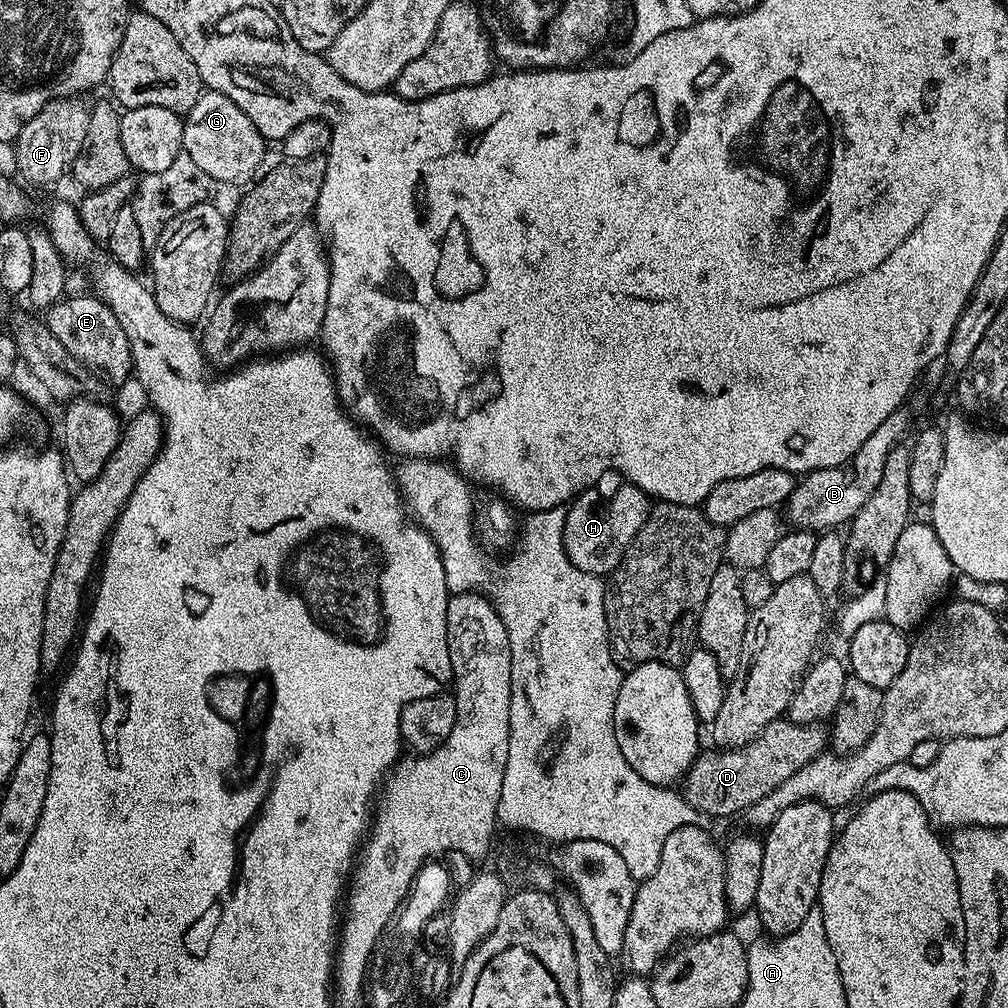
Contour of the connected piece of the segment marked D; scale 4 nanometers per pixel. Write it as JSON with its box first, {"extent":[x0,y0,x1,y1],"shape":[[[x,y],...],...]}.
{"extent":[682,718,830,818],"shape":[[[787,718],[775,720],[762,730],[762,734],[758,734],[758,738],[746,742],[746,746],[711,750],[712,752],[701,751],[696,761],[690,766],[688,775],[682,781],[683,798],[694,810],[713,818],[732,816],[735,812],[747,813],[748,808],[754,806],[754,802],[762,802],[762,798],[766,798],[766,794],[770,794],[775,788],[782,786],[782,782],[786,782],[786,778],[798,774],[798,770],[802,770],[802,766],[806,766],[806,762],[818,758],[821,752],[829,747],[829,744],[830,732],[827,727],[820,724],[795,724]]]}

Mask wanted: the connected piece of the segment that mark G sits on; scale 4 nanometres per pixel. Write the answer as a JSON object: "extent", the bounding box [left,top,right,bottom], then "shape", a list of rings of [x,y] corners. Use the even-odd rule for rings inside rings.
{"extent":[183,88,268,186],"shape":[[[211,88],[203,91],[198,102],[185,113],[183,121],[184,151],[190,154],[203,171],[224,186],[247,185],[255,179],[268,147],[266,139],[227,93]]]}

